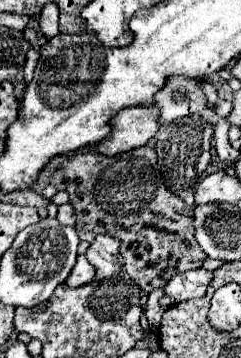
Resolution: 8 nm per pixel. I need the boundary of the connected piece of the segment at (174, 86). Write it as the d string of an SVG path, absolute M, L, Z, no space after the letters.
M186 75L168 77L168 81L156 93L156 99L154 99L154 107L160 111L160 123L164 125L184 119L192 115L192 111L200 111L204 119L214 121L218 115L206 103L208 99L200 83Z

